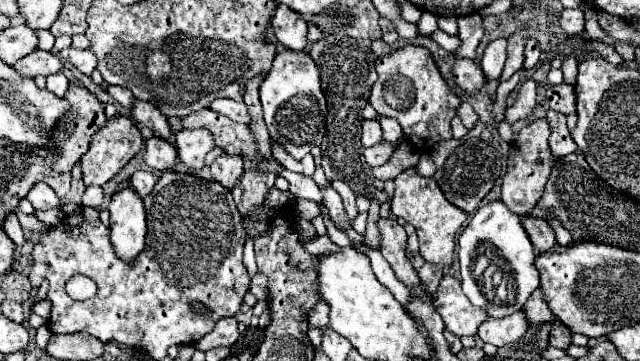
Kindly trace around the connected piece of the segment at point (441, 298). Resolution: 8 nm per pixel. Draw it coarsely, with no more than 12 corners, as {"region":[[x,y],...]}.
{"region":[[445,275],[435,307],[457,337],[477,335],[487,319],[463,295],[461,283]]}

